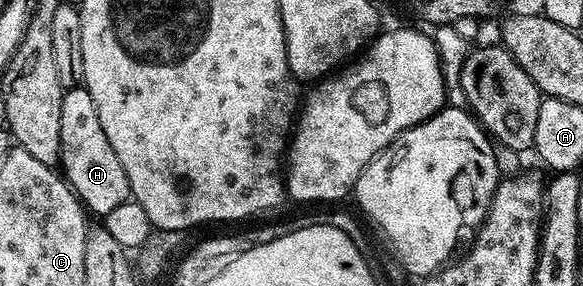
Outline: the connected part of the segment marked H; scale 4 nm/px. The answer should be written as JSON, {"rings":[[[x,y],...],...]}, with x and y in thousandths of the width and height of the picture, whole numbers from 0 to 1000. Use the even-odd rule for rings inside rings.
{"rings":[[[141,301],[118,308],[105,343],[105,524],[99,584],[105,612],[122,650],[123,671],[136,689],[137,713],[151,745],[165,741],[170,762],[182,762],[187,734],[201,734],[201,720],[220,710],[226,696],[221,622],[214,622],[214,591],[201,556],[194,510],[187,510],[187,483],[180,483],[180,451],[173,441],[173,413],[166,413],[166,371],[153,315]]]}

